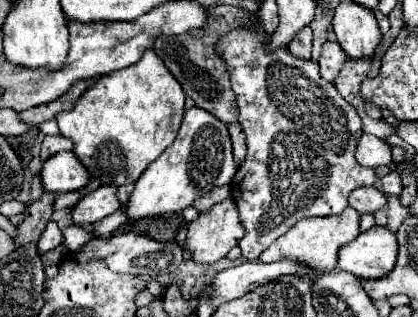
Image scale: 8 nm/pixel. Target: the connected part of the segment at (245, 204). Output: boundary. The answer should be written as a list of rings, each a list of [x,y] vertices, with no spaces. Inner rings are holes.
[[[262,26],[248,30],[228,32],[218,50],[226,60],[232,90],[236,92],[240,108],[240,126],[246,134],[248,154],[238,168],[230,190],[238,206],[242,226],[246,230],[244,238],[238,242],[242,248],[242,258],[258,260],[258,256],[282,234],[286,234],[298,220],[340,214],[348,206],[348,194],[358,186],[374,186],[376,180],[390,172],[388,168],[366,168],[354,158],[354,150],[362,136],[362,120],[350,102],[344,102],[334,84],[324,80],[318,70],[318,62],[294,58],[288,50],[278,50],[276,54],[266,54],[266,32]]]

